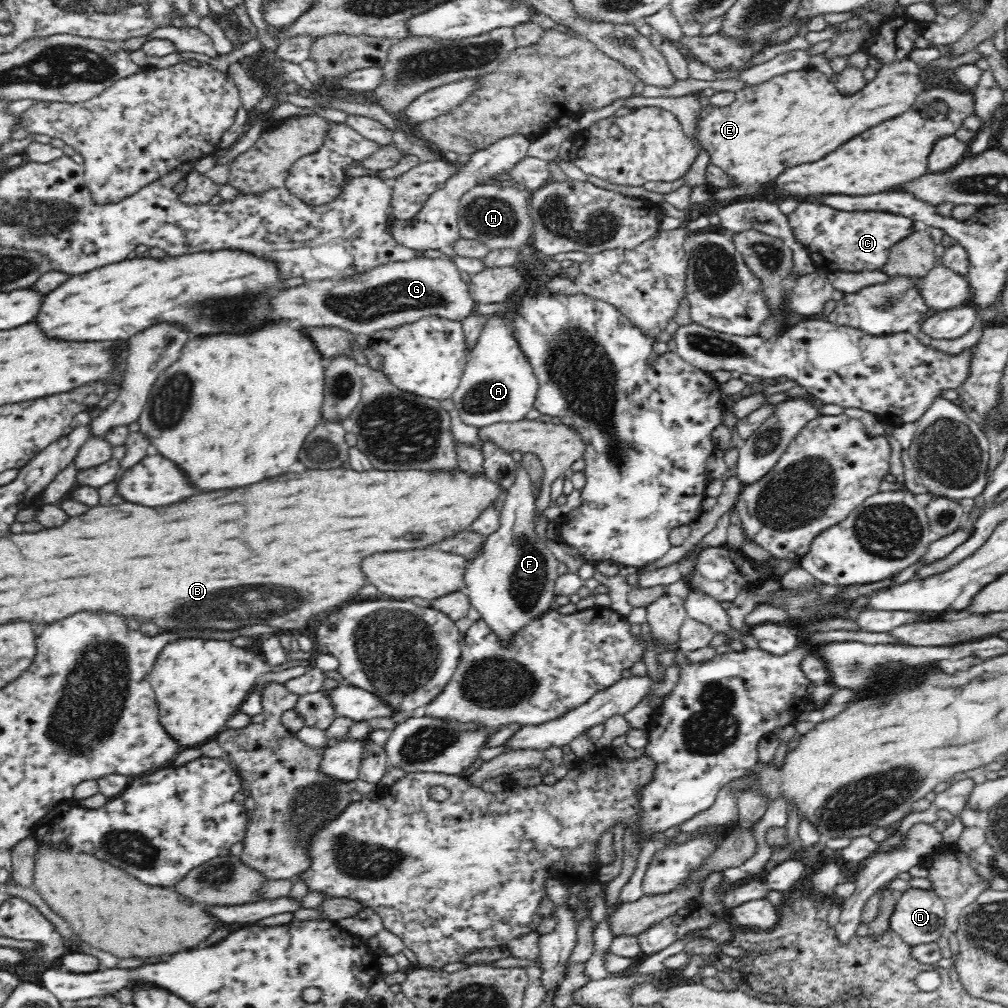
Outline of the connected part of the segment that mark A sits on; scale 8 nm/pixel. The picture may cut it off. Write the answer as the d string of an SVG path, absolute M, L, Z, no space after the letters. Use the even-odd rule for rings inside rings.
M494 313L486 318L477 343L467 355L458 388L451 396L462 422L480 429L498 422L520 422L535 408L539 382L515 337L513 319Z

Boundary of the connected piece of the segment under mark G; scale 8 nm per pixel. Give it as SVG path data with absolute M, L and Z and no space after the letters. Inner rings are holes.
M414 257L410 260L386 262L374 266L366 272L354 274L352 277L339 280L327 279L308 281L302 286L284 289L270 298L272 313L276 318L290 318L300 321L302 327L338 327L350 333L371 335L384 329L398 328L405 324L416 322L426 317L446 318L461 322L472 312L476 311L474 299L470 295L470 286L462 279L460 270L451 259Z

